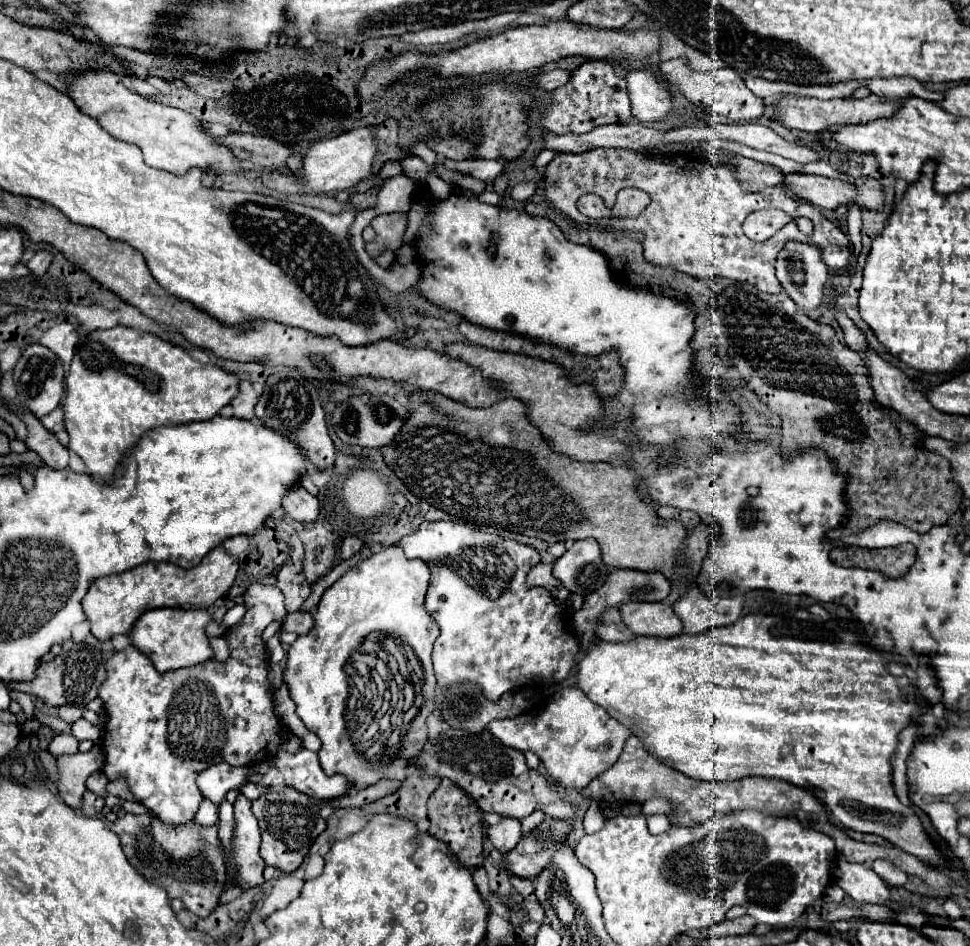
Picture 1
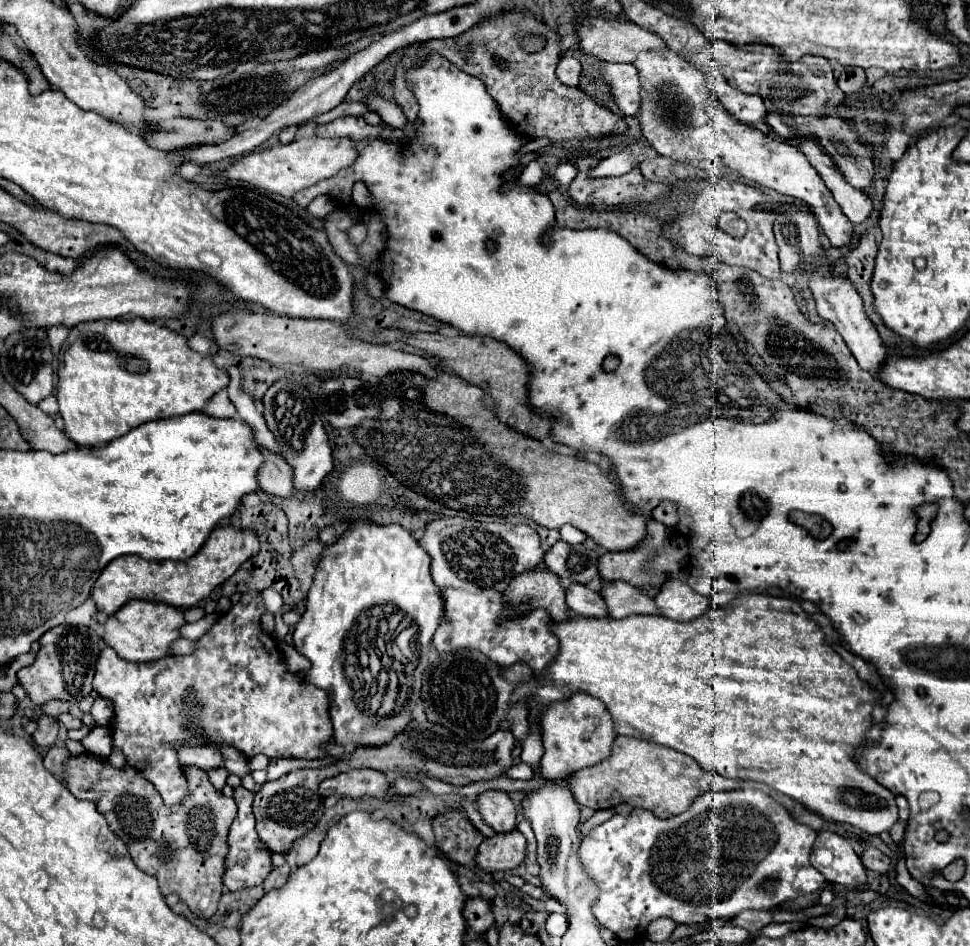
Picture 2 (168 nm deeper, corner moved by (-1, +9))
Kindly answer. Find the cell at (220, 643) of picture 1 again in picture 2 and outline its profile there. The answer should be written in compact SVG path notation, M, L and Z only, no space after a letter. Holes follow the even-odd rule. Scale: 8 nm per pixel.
M179 638L170 645L169 652L172 655L185 655L192 653L196 648L196 641Z

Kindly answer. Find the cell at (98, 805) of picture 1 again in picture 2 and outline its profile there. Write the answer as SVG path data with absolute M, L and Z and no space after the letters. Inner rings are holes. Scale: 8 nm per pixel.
M91 753L69 757L65 761L63 781L65 781L67 789L77 799L87 799L87 801L93 801L97 805L97 811L103 813L103 817L107 819L109 827L127 845L135 865L141 871L145 871L147 875L157 877L157 883L159 883L159 889L161 889L163 895L177 893L179 899L183 903L187 903L189 909L197 917L209 919L217 911L217 903L219 903L221 893L223 893L227 833L229 833L229 827L231 827L231 823L235 819L237 805L235 805L235 801L231 797L225 797L223 793L219 793L211 785L209 777L207 777L207 773L203 769L185 767L183 773L187 777L187 787L193 787L193 789L177 805L165 805L161 795L157 793L155 785L151 781L147 781L137 767L131 767L129 763L125 763L123 769L115 769L115 767L109 765L107 759L95 757Z

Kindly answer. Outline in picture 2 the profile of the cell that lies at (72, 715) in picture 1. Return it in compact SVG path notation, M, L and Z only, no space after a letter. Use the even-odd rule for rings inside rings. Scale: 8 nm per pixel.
M47 701L45 705L41 705L41 711L49 717L59 717L61 713L69 711L69 703L65 703L65 701Z

